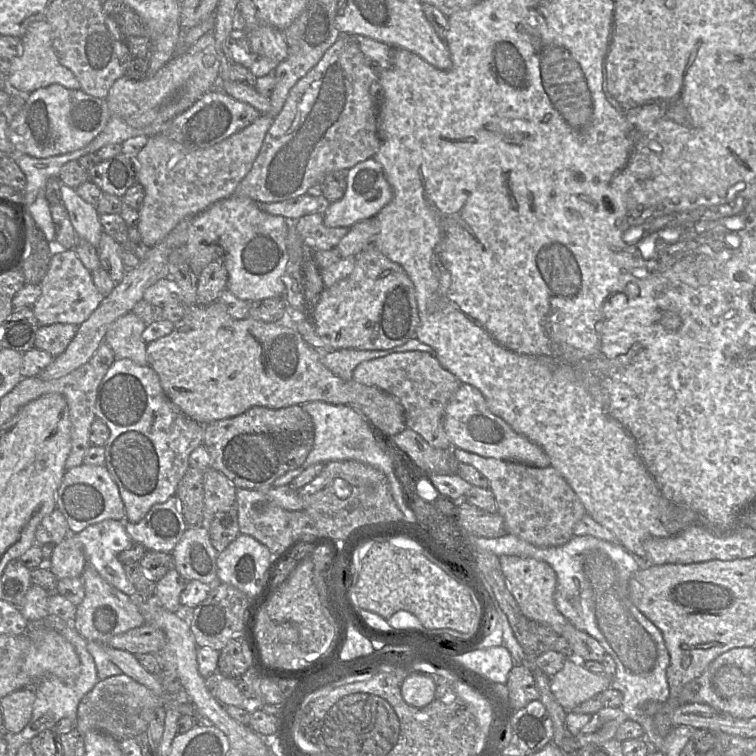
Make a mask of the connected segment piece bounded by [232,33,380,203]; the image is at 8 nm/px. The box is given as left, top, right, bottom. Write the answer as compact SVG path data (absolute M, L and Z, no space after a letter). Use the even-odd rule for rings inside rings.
M340 33L338 40L324 53L321 60L290 89L282 110L274 118L264 137L252 168L238 184L232 196L249 197L258 203L285 201L305 194L311 186L320 183L326 174L337 170L348 170L357 163L373 157L380 147L377 118L377 78L377 72L373 70L367 58L361 52L355 37Z

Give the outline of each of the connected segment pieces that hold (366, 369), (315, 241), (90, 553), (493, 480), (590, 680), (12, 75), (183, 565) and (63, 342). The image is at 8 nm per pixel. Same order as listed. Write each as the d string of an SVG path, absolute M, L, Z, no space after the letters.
M414 350L366 360L354 369L352 379L378 387L396 397L404 407L406 427L418 433L432 447L451 448L444 430L445 408L462 382L446 370L436 356Z
M311 213L296 220L297 234L302 242L314 250L330 250L348 233L349 227L327 227L323 213Z
M104 520L86 527L75 536L83 547L87 564L111 586L139 602L141 598L118 560L119 553L133 542L124 528L124 522Z
M452 448L452 451L457 461L472 465L487 478L496 500L497 512L503 518L508 534L538 547L561 546L574 536L574 526L586 515L586 510L576 493L554 467L535 467L483 457L461 448Z
M567 658L563 668L550 679L550 689L556 700L567 711L573 710L582 702L590 699L598 693L602 693L611 687L613 677L603 674L595 674L584 668L576 658Z
M46 20L31 23L21 37L22 54L10 60L7 83L13 92L31 93L39 88L57 84L67 89L79 90L74 74L61 65L52 47L52 30Z
M206 526L187 527L171 554L174 569L176 569L186 581L198 580L207 585L212 585L217 581L216 560L219 553L211 543Z
M56 323L40 326L34 339L34 347L49 353L56 358L65 351L76 334L78 326Z

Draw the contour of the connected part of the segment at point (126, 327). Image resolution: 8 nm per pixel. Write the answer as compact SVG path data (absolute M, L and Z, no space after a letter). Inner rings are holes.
M132 311L119 317L107 329L103 341L113 352L114 359L130 359L135 364L148 365L146 344L141 334L144 322Z

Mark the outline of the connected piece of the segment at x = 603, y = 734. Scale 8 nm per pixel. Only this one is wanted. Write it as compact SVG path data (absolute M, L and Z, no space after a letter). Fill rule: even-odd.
M603 707L591 716L590 721L575 736L578 748L615 738L617 729L627 719L620 707Z

